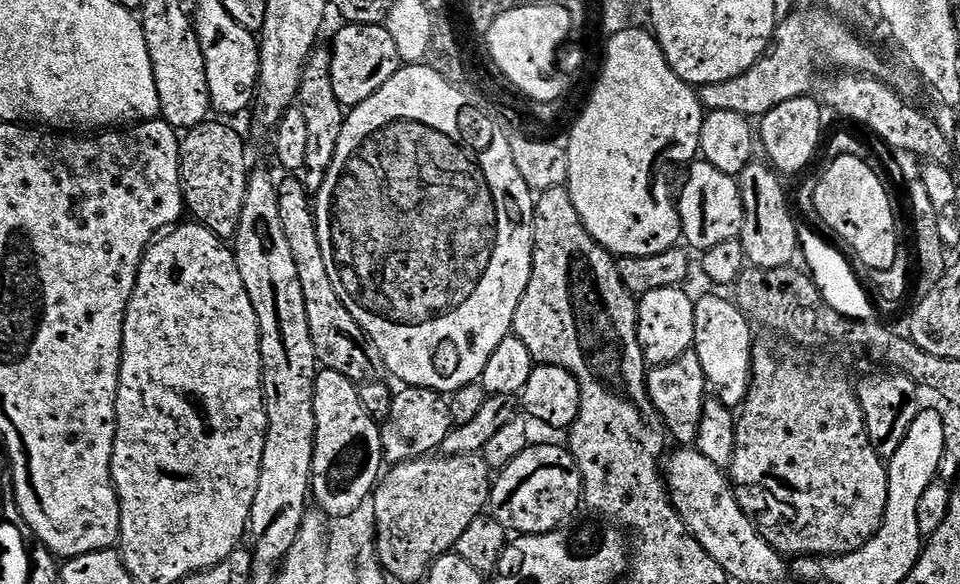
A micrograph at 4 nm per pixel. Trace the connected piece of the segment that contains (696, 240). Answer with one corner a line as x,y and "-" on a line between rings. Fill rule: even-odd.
707,162
701,164
701,168
696,168
689,174
688,185
684,188
684,197
679,197
678,207
683,243
689,249
707,250
731,240
741,239
746,200
744,204
744,196
729,173
720,172

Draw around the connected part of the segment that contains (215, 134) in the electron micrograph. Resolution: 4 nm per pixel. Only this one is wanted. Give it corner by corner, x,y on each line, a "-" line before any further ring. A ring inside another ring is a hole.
205,122
183,137
180,184
184,188
183,201
187,211
193,212
196,215
193,217
215,236
232,238
238,230
244,209
250,175
247,160
250,156
246,151
245,137
240,132
238,134
224,124
212,123

